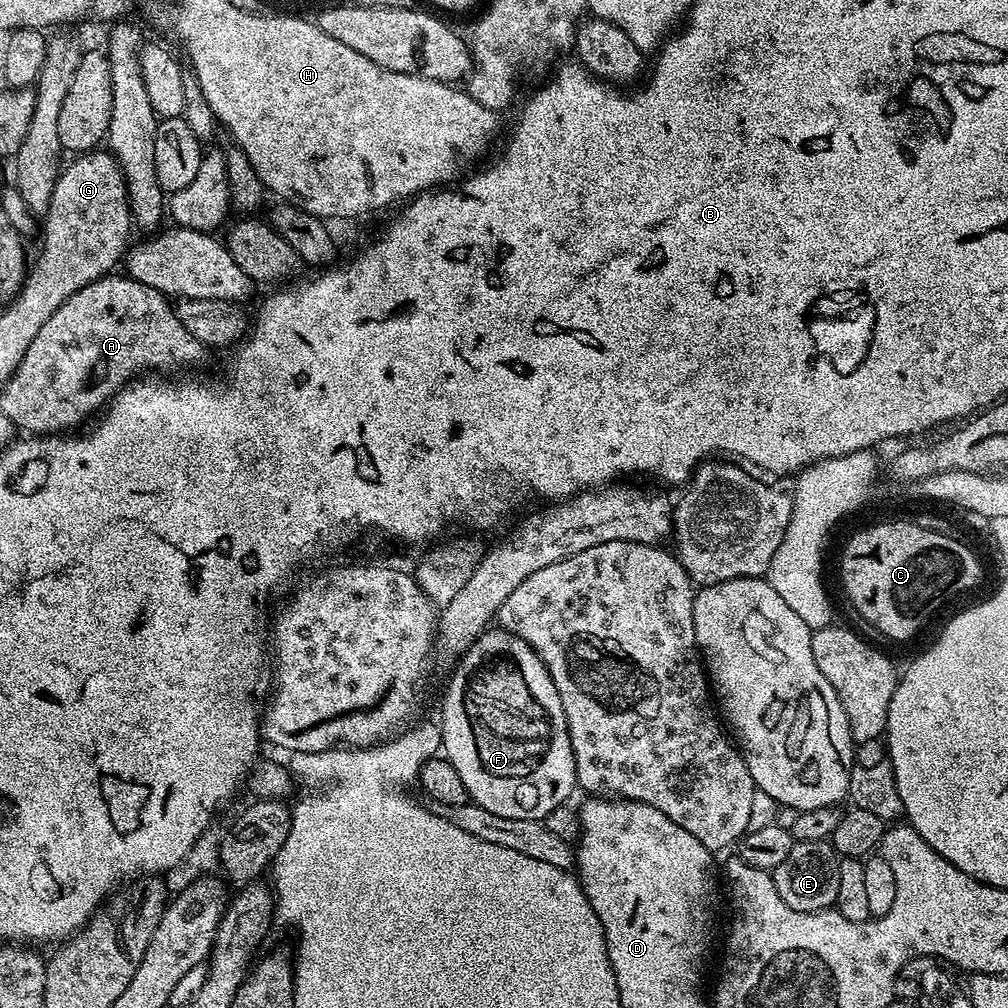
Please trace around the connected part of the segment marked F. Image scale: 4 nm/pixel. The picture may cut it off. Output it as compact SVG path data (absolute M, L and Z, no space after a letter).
M496 626L491 630L485 630L474 641L467 651L460 656L460 665L452 676L452 688L444 692L444 721L439 721L440 742L442 745L442 756L458 770L458 778L462 778L462 786L468 792L468 799L473 804L482 806L482 810L491 810L493 814L502 814L502 818L530 818L531 820L543 820L559 804L565 803L571 794L572 788L577 787L576 763L572 753L570 734L566 726L566 714L562 710L562 698L558 694L558 686L554 686L554 678L546 665L540 661L540 655L523 640L520 635Z

